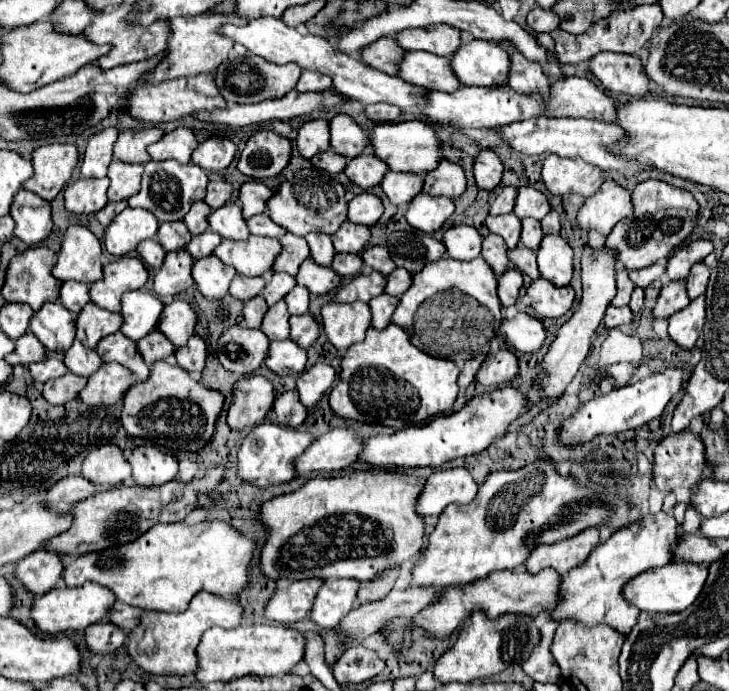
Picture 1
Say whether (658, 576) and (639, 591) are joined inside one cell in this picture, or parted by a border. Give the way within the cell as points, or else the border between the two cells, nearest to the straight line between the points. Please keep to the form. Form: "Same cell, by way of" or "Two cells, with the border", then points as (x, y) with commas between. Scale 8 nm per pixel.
Same cell, by way of (648, 583)

